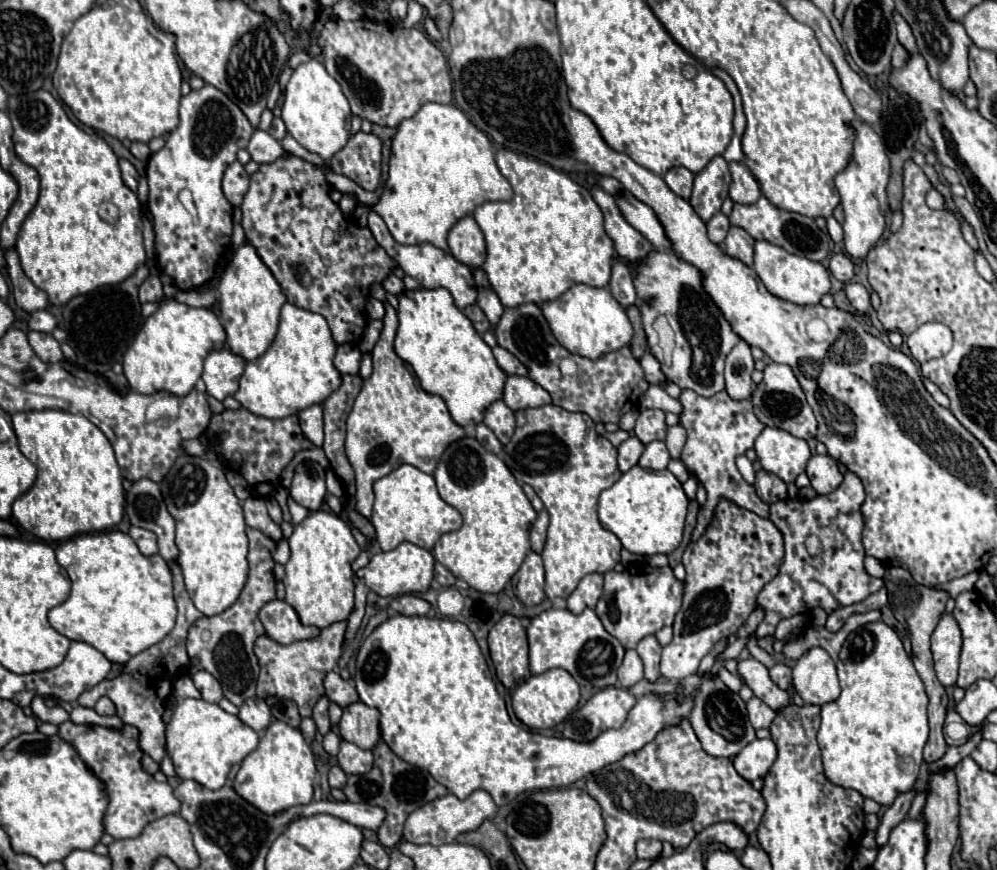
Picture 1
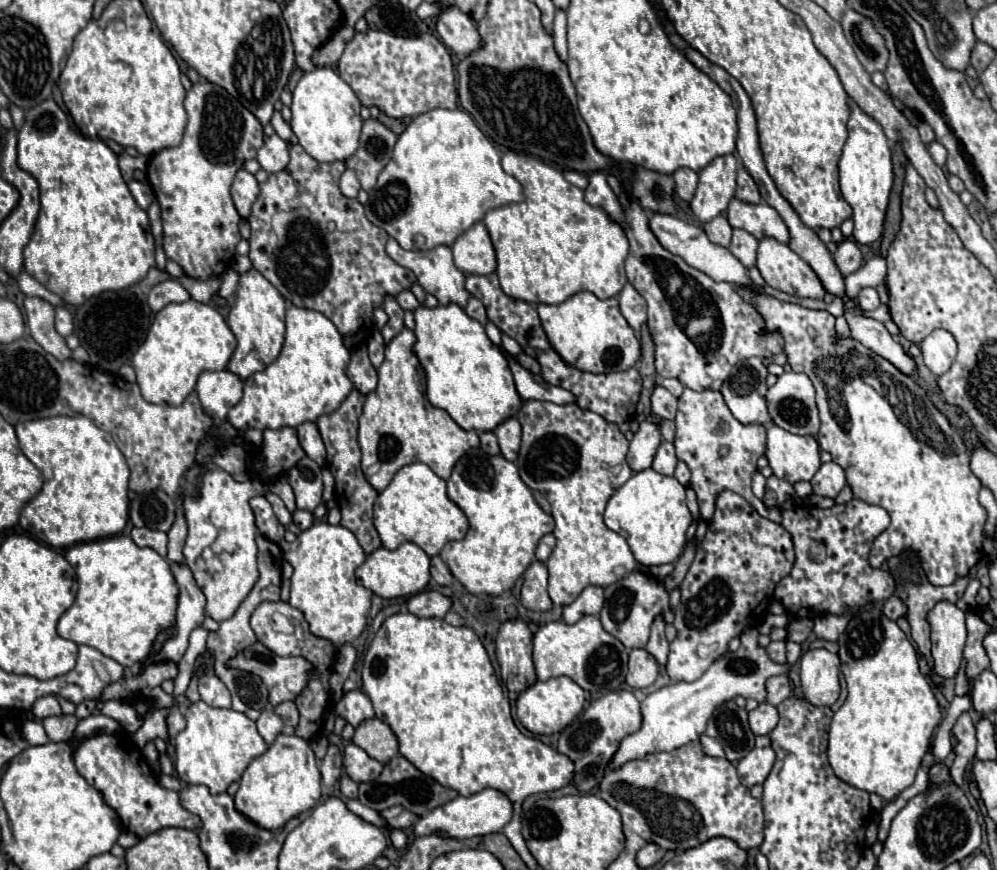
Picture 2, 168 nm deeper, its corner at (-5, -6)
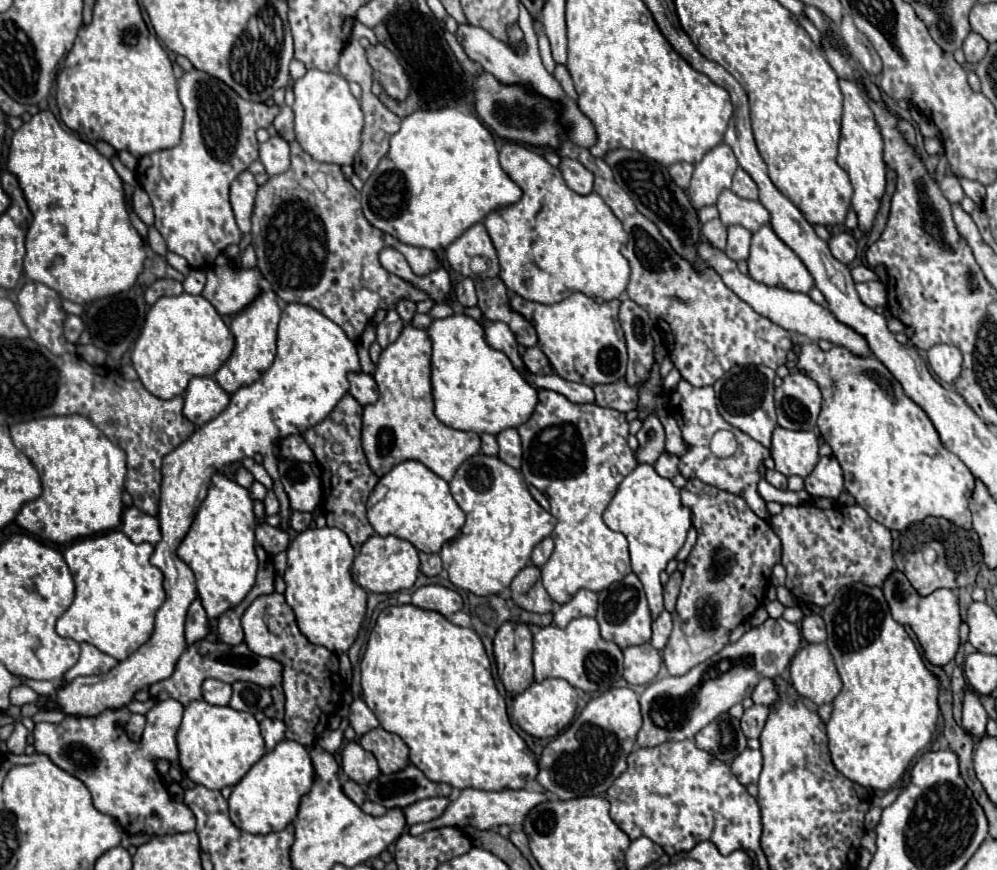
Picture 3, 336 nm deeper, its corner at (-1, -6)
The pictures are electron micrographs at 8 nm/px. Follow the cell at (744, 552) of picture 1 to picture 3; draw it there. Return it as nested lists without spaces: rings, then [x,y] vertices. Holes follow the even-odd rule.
[[[690,479],[682,489],[682,503],[692,511],[698,541],[686,559],[674,629],[664,649],[664,663],[670,675],[688,673],[694,665],[710,659],[728,643],[730,633],[748,617],[744,605],[760,607],[772,567],[780,563],[782,553],[778,535],[742,497],[710,487],[700,479]],[[702,635],[708,635],[712,645],[702,653],[694,653],[690,641]]]

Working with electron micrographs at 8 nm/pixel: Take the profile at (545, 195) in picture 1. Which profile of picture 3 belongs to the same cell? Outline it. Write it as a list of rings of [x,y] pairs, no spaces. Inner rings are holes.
[[[508,141],[500,149],[500,165],[524,191],[518,203],[496,209],[484,219],[498,251],[504,285],[512,293],[544,305],[558,303],[576,291],[596,303],[618,299],[630,279],[630,265],[622,255],[626,231],[604,199],[598,193],[578,195],[566,185],[558,169],[518,143]]]

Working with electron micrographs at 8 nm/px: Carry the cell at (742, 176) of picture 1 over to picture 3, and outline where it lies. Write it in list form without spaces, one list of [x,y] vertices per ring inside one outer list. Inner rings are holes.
[[[736,169],[734,173],[734,181],[730,187],[736,195],[744,197],[744,199],[758,199],[758,185],[752,181],[752,177],[744,171],[744,169]]]

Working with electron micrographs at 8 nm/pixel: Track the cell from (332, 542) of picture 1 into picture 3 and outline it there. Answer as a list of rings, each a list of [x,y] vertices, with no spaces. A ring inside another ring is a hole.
[[[312,527],[296,535],[288,547],[288,569],[284,573],[286,603],[294,609],[302,635],[314,645],[324,645],[336,655],[346,653],[358,637],[366,613],[367,592],[350,577],[354,549],[346,533],[336,527]]]

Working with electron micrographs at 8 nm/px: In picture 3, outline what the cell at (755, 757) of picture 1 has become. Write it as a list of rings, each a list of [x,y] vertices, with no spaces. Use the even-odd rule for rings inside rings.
[[[744,749],[734,761],[732,761],[732,773],[738,777],[742,785],[758,783],[762,771],[762,753],[754,749]]]

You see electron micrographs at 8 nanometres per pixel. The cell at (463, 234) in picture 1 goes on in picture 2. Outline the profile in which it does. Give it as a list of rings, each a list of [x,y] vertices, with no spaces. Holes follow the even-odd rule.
[[[476,223],[462,233],[454,241],[452,253],[456,267],[466,275],[488,275],[496,269],[494,247],[484,223]]]

